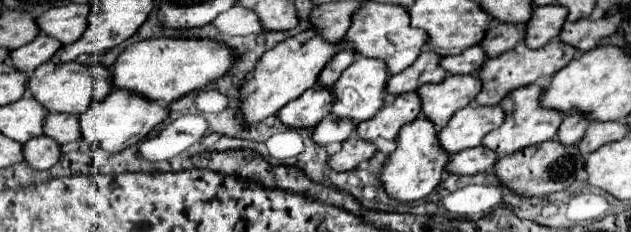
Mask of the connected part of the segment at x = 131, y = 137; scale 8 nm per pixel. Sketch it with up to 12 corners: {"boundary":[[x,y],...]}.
{"boundary":[[116,88],[80,116],[82,136],[120,152],[168,118],[166,106]]}

